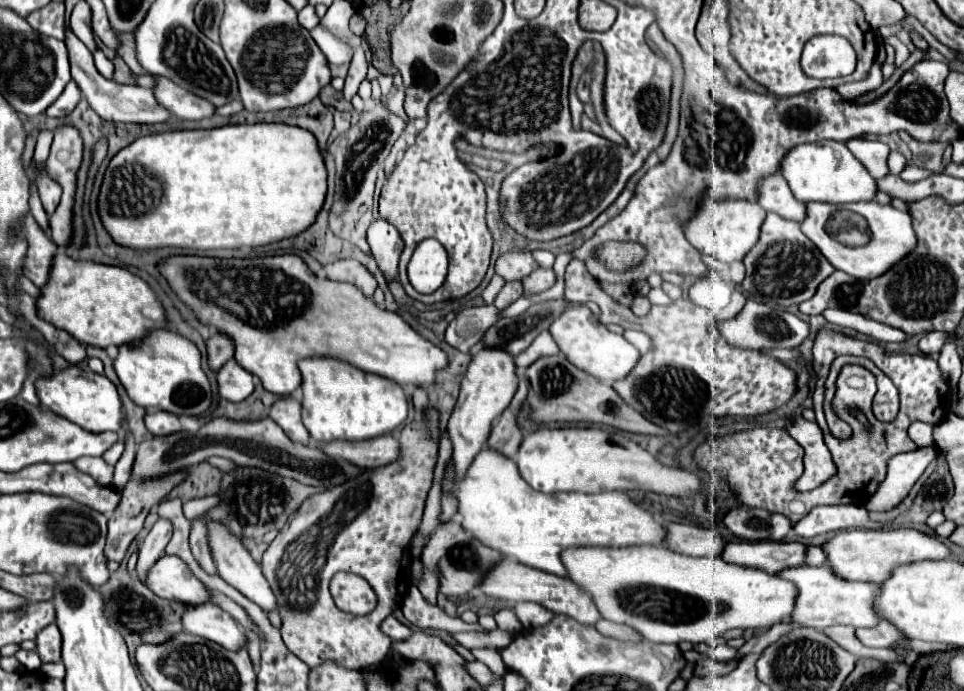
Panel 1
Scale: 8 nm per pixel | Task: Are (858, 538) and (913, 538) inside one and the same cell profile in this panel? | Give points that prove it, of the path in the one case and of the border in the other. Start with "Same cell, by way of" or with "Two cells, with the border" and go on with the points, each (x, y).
Same cell, by way of (884, 549)

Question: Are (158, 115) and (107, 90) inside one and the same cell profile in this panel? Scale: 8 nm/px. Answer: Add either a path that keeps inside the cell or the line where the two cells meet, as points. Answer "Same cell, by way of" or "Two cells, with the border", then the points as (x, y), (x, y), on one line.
Same cell, by way of (146, 115)

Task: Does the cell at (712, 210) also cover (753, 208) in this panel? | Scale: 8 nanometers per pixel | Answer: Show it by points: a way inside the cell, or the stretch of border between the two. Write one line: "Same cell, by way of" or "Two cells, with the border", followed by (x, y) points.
Same cell, by way of (733, 223)

